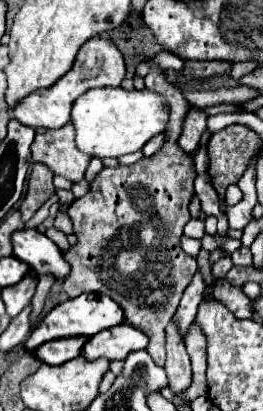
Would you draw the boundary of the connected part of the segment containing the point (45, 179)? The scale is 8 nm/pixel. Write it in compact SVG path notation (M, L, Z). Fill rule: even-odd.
M34 164L28 180L28 194L20 204L22 222L28 222L34 216L34 212L40 208L40 204L44 204L56 192L52 178L54 174L44 164Z

